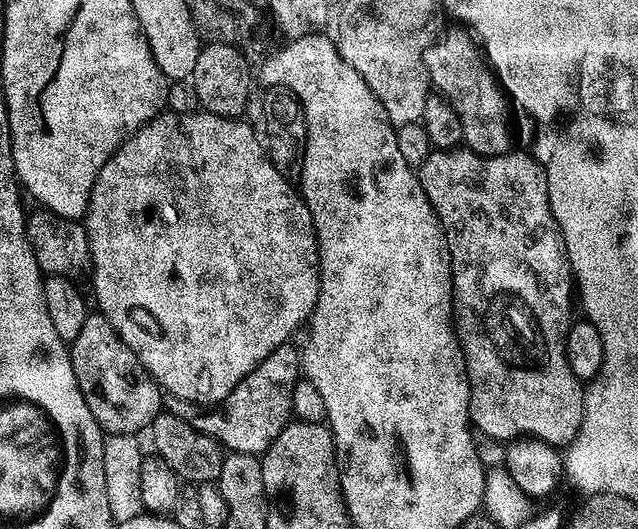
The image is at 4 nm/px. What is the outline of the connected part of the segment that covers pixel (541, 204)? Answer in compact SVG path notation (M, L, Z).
M458 146L452 150L433 150L430 151L429 157L421 164L419 169L419 179L423 190L427 194L427 198L431 202L431 206L437 215L437 221L441 224L441 231L445 234L445 250L449 254L449 269L453 272L453 314L452 319L455 321L455 335L461 344L461 353L465 356L465 373L469 379L469 419L472 427L483 434L491 434L491 438L502 442L512 442L522 438L532 438L542 440L554 446L567 446L575 439L581 429L581 423L585 417L585 389L586 385L571 370L571 366L567 362L567 354L565 353L565 339L569 333L571 317L569 317L569 299L575 296L575 281L573 273L569 266L569 257L565 255L565 243L561 237L559 226L555 222L555 218L551 214L551 206L549 205L549 195L547 194L547 178L545 177L545 169L542 168L538 160L533 159L528 151L516 152L510 150L503 153L502 156L480 156L469 151L464 146Z

